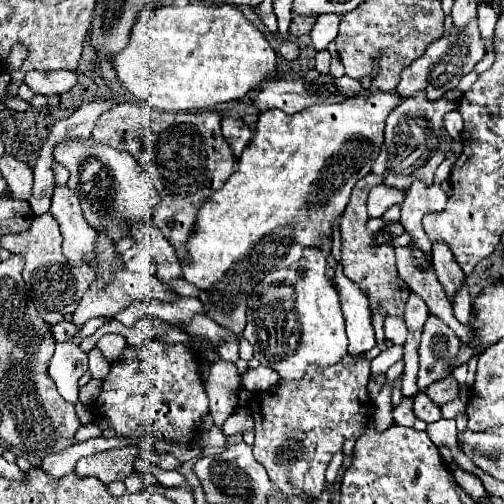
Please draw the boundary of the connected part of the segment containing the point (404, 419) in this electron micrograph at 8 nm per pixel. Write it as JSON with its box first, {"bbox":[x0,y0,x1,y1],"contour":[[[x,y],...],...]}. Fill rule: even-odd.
{"bbox":[394,398,416,426],"contour":[[[404,398],[396,408],[394,408],[394,424],[398,426],[414,426],[416,414],[412,410],[412,398]]]}

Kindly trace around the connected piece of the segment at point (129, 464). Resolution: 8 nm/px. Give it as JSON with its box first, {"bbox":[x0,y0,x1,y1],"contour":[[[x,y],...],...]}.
{"bbox":[74,446,140,484],"contour":[[[126,446],[126,448],[114,448],[114,450],[106,450],[88,458],[80,458],[76,462],[76,470],[74,474],[78,478],[88,478],[88,476],[96,476],[100,478],[104,484],[110,484],[114,480],[124,480],[126,476],[130,476],[134,472],[134,460],[140,454],[140,450],[136,446]]]}

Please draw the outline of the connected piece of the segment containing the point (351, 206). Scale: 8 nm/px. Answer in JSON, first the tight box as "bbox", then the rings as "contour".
{"bbox":[340,174,408,316],"contour":[[[368,174],[364,176],[352,190],[350,202],[344,210],[344,216],[340,218],[340,236],[342,236],[342,268],[344,274],[358,284],[370,302],[370,310],[374,312],[378,306],[382,306],[386,310],[388,316],[402,316],[404,314],[404,306],[408,300],[408,286],[406,282],[398,276],[396,270],[396,256],[394,256],[394,248],[388,244],[376,246],[374,244],[374,236],[372,232],[366,230],[366,220],[368,220],[368,212],[366,212],[366,196],[370,192],[370,188],[382,184],[382,178],[376,174]]]}

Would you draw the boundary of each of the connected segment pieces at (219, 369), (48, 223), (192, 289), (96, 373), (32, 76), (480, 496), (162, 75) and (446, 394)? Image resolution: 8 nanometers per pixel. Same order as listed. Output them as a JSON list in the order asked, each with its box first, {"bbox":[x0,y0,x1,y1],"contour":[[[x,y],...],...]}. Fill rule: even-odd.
[{"bbox":[206,360,240,428],"contour":[[[218,360],[210,368],[210,376],[206,380],[206,394],[210,400],[210,416],[214,426],[222,428],[226,418],[234,414],[238,406],[238,390],[240,390],[240,374],[232,362]]]},{"bbox":[2,214,94,314],"contour":[[[42,214],[32,220],[32,226],[20,234],[8,234],[2,238],[2,248],[8,252],[22,252],[26,256],[26,266],[22,278],[32,292],[32,302],[38,310],[50,310],[60,314],[72,314],[84,294],[84,290],[94,280],[94,270],[86,264],[70,266],[62,254],[62,234],[58,230],[58,222],[52,214]]]},{"bbox":[168,278,198,296],"contour":[[[176,278],[176,280],[170,280],[168,286],[172,290],[176,290],[176,294],[182,294],[182,296],[198,296],[196,292],[196,286],[192,286],[190,282],[186,282],[184,278]]]},{"bbox":[88,348,110,380],"contour":[[[92,348],[92,350],[88,352],[88,358],[90,358],[90,362],[88,362],[88,370],[90,370],[92,378],[96,378],[96,380],[104,380],[104,378],[108,376],[110,362],[102,356],[102,352],[100,352],[98,348]]]},{"bbox":[24,70,78,96],"contour":[[[60,70],[60,72],[28,72],[24,82],[36,94],[52,96],[52,94],[70,92],[76,86],[78,76],[76,76],[76,72],[66,72],[66,70]]]},{"bbox":[454,468,488,502],"contour":[[[456,468],[456,470],[454,470],[454,478],[456,478],[456,482],[458,482],[458,484],[460,484],[476,502],[484,502],[484,500],[488,498],[486,488],[482,486],[482,482],[480,482],[474,474]]]},{"bbox":[114,4,276,112],"contour":[[[188,4],[184,8],[176,8],[176,6],[164,6],[164,8],[152,8],[152,6],[146,6],[138,18],[138,22],[134,24],[132,28],[132,34],[130,34],[130,44],[116,54],[114,58],[114,70],[118,72],[118,78],[120,82],[124,84],[126,90],[130,90],[134,96],[138,96],[140,100],[144,100],[148,106],[156,108],[156,110],[164,110],[164,112],[204,112],[204,110],[210,110],[218,104],[224,104],[224,102],[232,102],[232,100],[242,100],[250,90],[254,90],[258,84],[266,82],[266,80],[272,80],[274,72],[276,72],[276,52],[272,50],[272,46],[268,44],[268,40],[262,36],[260,30],[256,30],[246,18],[244,14],[234,8],[234,6],[204,6],[204,4]]]},{"bbox":[426,376,458,404],"contour":[[[446,376],[444,380],[434,382],[432,386],[428,386],[426,394],[430,396],[430,400],[434,400],[436,404],[446,404],[452,398],[456,398],[458,394],[458,382],[454,380],[454,376]]]}]

